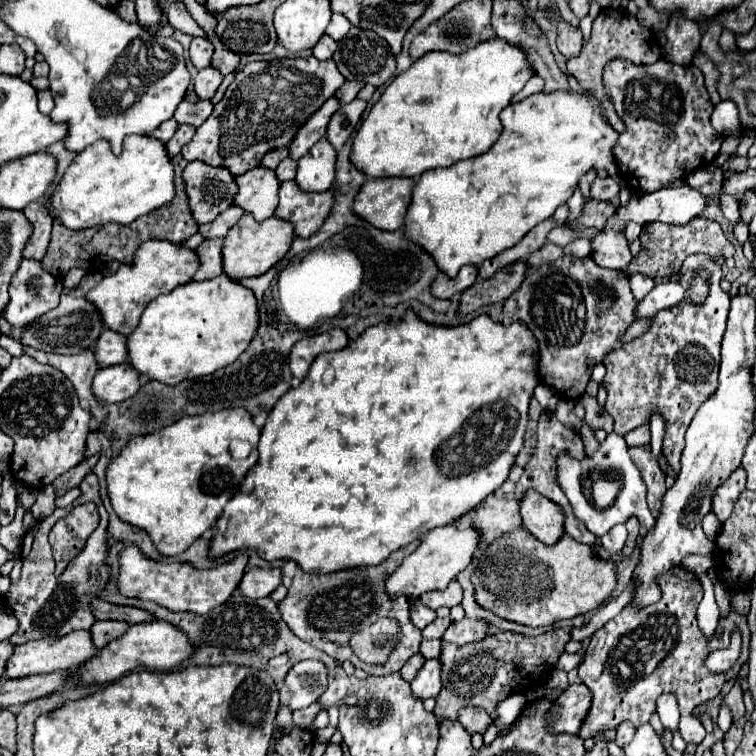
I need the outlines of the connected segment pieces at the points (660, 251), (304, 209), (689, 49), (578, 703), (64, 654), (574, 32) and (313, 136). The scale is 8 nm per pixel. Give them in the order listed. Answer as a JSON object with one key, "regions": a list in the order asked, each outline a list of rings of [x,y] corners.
{"regions":[[[[693,218],[689,224],[677,226],[677,224],[663,224],[663,222],[651,222],[643,226],[641,230],[641,246],[643,250],[631,260],[627,266],[625,274],[631,276],[635,272],[643,272],[651,278],[663,278],[663,276],[673,276],[681,270],[683,260],[691,254],[707,254],[707,256],[734,256],[735,248],[723,234],[721,226],[713,220],[707,218]]],[[[295,180],[281,184],[281,200],[275,216],[291,220],[299,238],[313,236],[329,216],[335,204],[335,190],[305,192]]],[[[677,12],[671,16],[665,34],[667,34],[667,48],[663,50],[663,56],[675,64],[689,66],[701,42],[701,30],[697,22],[685,18],[683,12]]],[[[571,684],[557,698],[557,712],[551,718],[549,728],[553,728],[553,732],[577,734],[591,708],[591,702],[593,702],[593,694],[585,684]]],[[[73,630],[61,638],[47,636],[41,640],[27,642],[23,646],[15,646],[15,652],[9,658],[9,664],[5,668],[5,676],[7,678],[21,678],[21,676],[31,676],[31,674],[49,674],[49,672],[57,672],[57,670],[69,670],[73,666],[85,664],[95,654],[97,654],[97,648],[91,642],[89,630]]],[[[565,20],[557,22],[557,48],[561,50],[561,54],[565,58],[569,56],[577,56],[577,52],[581,52],[583,46],[583,34],[577,26],[567,24]]],[[[333,96],[323,104],[323,108],[319,108],[313,114],[313,118],[307,120],[307,124],[303,124],[301,132],[297,132],[297,140],[293,140],[293,144],[289,146],[293,160],[299,160],[303,154],[309,152],[309,148],[313,144],[317,144],[321,138],[325,138],[327,124],[329,124],[333,112],[337,112],[339,108],[341,108],[341,102],[337,96]]]]}

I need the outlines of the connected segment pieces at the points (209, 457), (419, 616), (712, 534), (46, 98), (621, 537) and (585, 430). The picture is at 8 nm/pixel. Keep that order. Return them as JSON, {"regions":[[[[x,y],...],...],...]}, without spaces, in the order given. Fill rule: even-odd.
{"regions":[[[[225,408],[201,416],[185,416],[159,432],[133,436],[125,450],[107,468],[107,490],[111,504],[121,520],[149,532],[163,556],[185,552],[205,530],[215,526],[223,506],[233,498],[249,468],[257,464],[257,442],[261,428],[245,408]]],[[[417,600],[411,602],[411,620],[413,620],[413,624],[415,624],[417,628],[423,630],[423,628],[425,628],[427,624],[431,624],[435,618],[437,618],[437,616],[435,616],[435,610],[425,608],[425,606],[419,604]]],[[[709,512],[705,518],[703,518],[703,532],[707,534],[707,538],[709,540],[715,540],[717,538],[717,532],[719,532],[719,520],[717,520],[717,516],[713,514],[713,512]]],[[[41,90],[37,96],[39,96],[39,110],[41,110],[43,114],[50,114],[51,110],[53,110],[51,90]]],[[[618,524],[601,538],[602,544],[607,549],[610,556],[614,556],[618,551],[623,549],[627,535],[625,525]]],[[[582,420],[583,426],[581,429],[581,438],[584,443],[586,455],[591,455],[600,447],[600,443],[595,438],[593,431],[586,425],[585,420]]]]}

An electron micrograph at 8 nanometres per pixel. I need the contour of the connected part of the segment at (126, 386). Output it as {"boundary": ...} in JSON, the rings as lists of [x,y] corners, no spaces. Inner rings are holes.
{"boundary":[[[129,364],[109,366],[93,378],[93,394],[105,402],[121,402],[133,398],[141,388],[141,374]]]}

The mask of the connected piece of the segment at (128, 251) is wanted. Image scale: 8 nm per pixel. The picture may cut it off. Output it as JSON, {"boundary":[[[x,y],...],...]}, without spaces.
{"boundary":[[[177,154],[173,158],[175,164],[175,188],[177,194],[175,198],[161,206],[159,210],[153,210],[151,214],[145,214],[133,224],[105,224],[105,226],[93,226],[87,230],[69,230],[67,226],[61,226],[61,220],[53,222],[53,234],[51,242],[47,248],[47,254],[43,258],[45,270],[53,272],[55,276],[67,274],[71,268],[87,268],[87,270],[97,270],[99,264],[111,264],[111,262],[121,262],[121,264],[131,264],[133,252],[145,242],[145,240],[171,240],[171,242],[181,242],[191,238],[197,230],[199,224],[195,222],[191,210],[189,210],[189,196],[185,194],[185,180],[183,180],[183,170],[187,166],[185,158]]]}

